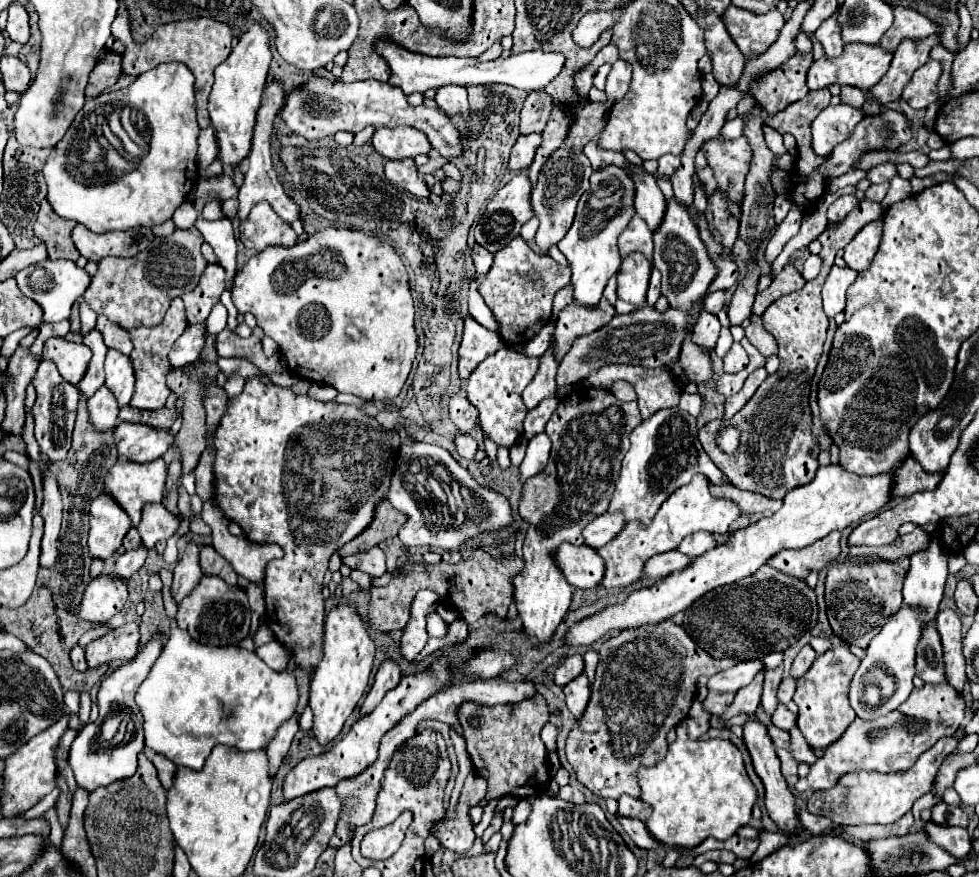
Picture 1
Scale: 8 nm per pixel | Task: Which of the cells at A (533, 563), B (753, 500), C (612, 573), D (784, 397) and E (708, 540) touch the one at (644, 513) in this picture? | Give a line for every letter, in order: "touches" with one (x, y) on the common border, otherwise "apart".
A: touches (621, 465)
B: touches (721, 485)
C: touches (667, 498)
D: touches (711, 458)
E: apart

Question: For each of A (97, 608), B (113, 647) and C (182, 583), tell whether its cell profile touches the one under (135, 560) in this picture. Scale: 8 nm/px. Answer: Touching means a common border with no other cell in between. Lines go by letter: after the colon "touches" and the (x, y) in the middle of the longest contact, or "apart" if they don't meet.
A: touches (117, 576)
B: apart
C: apart

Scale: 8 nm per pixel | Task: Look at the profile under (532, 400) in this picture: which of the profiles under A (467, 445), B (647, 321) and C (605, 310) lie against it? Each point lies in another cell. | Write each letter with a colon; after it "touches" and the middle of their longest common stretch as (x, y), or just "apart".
A: apart
B: touches (556, 375)
C: touches (554, 351)

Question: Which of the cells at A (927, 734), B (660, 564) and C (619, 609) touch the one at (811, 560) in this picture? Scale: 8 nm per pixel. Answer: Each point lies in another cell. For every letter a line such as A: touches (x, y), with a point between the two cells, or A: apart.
A: apart
B: apart
C: touches (804, 546)

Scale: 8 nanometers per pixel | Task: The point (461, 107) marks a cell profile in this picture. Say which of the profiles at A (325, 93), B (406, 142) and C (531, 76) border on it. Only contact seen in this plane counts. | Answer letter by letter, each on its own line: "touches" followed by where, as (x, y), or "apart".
A: touches (444, 112)
B: apart
C: touches (453, 84)

